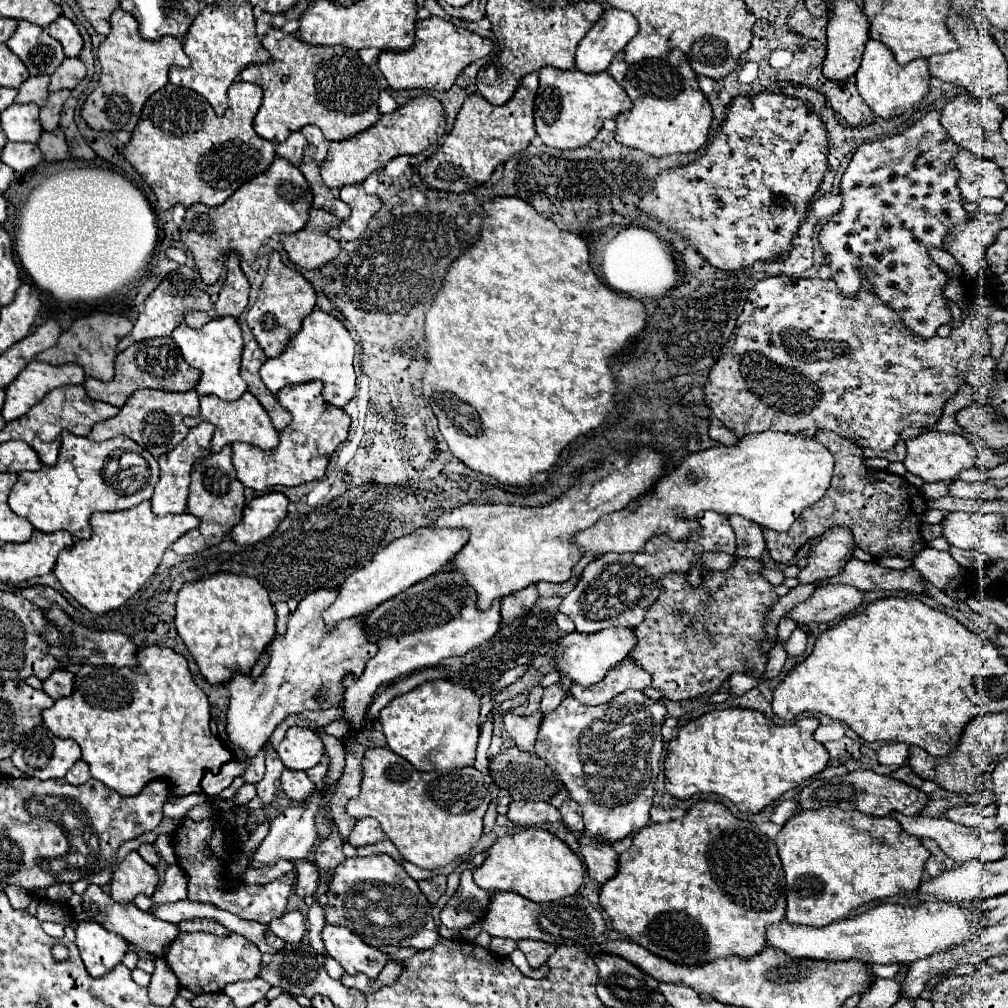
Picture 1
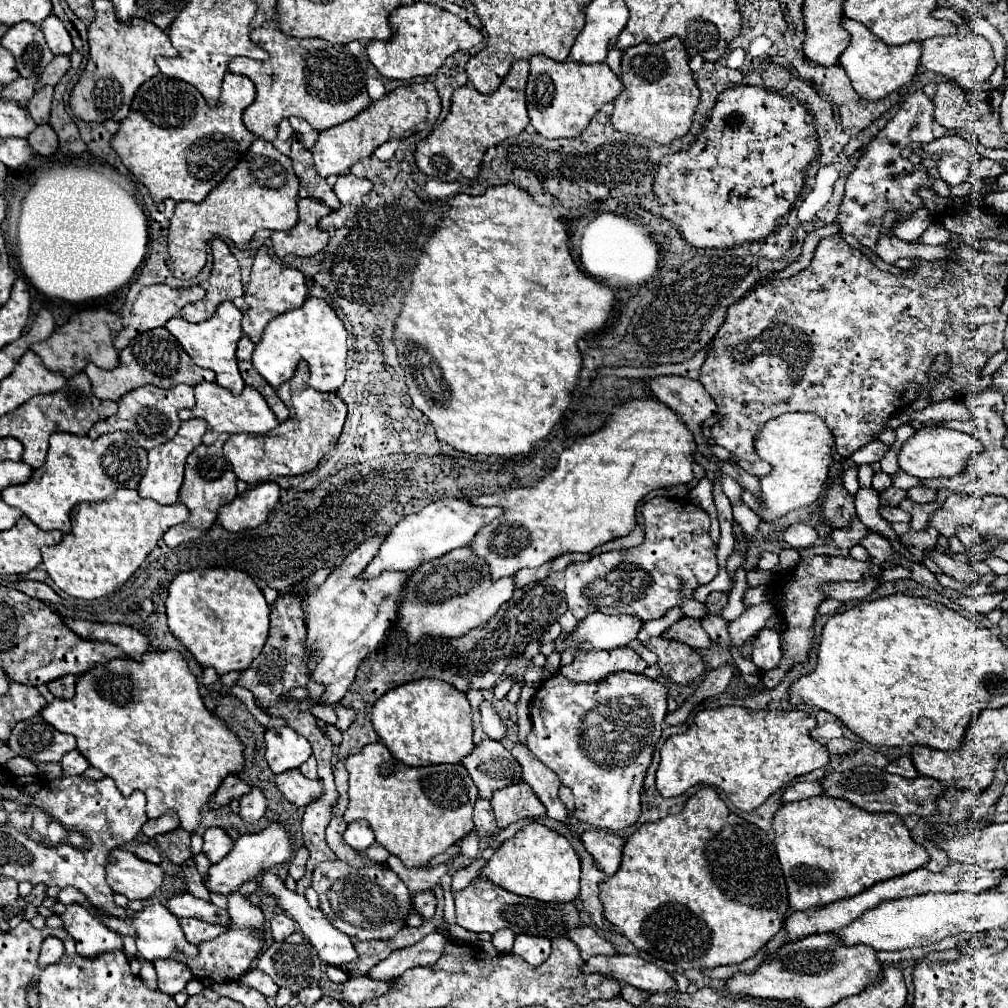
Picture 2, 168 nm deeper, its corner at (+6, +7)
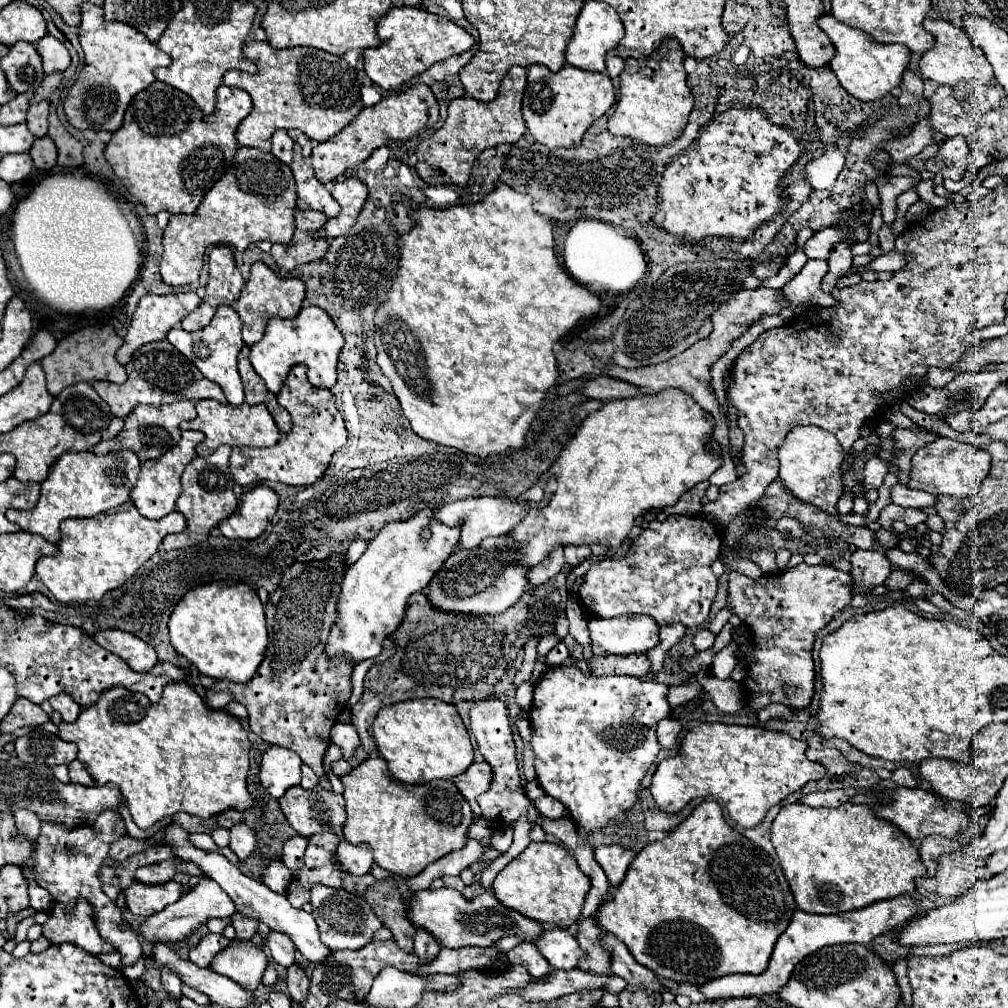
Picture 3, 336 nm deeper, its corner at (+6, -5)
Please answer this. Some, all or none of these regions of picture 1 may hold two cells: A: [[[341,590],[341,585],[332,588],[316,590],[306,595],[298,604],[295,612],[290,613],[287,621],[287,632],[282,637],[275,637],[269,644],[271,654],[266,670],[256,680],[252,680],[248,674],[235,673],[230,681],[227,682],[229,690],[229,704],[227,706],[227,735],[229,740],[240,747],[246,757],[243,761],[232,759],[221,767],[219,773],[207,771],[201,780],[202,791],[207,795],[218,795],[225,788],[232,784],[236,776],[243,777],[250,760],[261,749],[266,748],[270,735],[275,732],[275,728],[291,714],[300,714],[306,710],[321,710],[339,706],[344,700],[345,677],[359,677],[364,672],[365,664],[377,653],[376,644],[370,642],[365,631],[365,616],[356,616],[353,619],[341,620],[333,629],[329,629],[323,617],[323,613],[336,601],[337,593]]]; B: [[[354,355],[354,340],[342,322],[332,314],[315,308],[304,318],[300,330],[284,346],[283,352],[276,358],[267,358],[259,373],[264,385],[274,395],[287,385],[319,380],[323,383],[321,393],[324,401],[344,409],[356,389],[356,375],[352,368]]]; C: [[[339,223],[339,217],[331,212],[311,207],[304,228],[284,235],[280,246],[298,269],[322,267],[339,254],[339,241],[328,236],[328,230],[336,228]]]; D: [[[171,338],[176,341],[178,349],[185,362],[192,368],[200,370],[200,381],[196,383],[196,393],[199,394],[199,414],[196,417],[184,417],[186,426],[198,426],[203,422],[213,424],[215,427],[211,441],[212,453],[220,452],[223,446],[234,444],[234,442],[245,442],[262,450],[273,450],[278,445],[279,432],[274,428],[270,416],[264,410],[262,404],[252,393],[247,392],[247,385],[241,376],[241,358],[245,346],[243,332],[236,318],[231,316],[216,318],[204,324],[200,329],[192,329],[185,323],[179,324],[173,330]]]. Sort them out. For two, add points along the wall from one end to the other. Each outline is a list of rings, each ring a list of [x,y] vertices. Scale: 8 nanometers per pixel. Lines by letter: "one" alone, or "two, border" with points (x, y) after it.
A: one
B: one
C: one
D: two, border (246, 392), (237, 399), (232, 400), (222, 399), (213, 393), (199, 396)

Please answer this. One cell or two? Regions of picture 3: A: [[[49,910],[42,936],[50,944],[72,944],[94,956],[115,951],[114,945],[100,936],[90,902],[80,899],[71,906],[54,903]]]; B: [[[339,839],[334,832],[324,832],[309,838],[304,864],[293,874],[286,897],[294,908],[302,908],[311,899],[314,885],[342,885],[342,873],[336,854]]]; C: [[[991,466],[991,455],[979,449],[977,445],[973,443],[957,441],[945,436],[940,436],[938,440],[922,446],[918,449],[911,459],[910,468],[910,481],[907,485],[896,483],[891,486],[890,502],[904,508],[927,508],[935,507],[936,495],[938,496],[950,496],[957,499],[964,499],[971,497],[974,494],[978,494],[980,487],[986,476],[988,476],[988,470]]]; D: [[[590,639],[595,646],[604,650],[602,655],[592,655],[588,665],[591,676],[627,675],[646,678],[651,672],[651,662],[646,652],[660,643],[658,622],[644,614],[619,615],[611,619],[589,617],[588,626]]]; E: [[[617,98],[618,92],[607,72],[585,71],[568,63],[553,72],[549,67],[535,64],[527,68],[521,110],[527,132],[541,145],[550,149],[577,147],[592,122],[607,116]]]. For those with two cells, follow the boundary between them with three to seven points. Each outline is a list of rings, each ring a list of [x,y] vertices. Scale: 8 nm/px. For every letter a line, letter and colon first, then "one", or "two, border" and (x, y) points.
A: one
B: one
C: two, border (906, 486), (931, 492), (935, 495)
D: two, border (604, 652), (607, 651), (613, 654), (642, 652), (644, 654)
E: one

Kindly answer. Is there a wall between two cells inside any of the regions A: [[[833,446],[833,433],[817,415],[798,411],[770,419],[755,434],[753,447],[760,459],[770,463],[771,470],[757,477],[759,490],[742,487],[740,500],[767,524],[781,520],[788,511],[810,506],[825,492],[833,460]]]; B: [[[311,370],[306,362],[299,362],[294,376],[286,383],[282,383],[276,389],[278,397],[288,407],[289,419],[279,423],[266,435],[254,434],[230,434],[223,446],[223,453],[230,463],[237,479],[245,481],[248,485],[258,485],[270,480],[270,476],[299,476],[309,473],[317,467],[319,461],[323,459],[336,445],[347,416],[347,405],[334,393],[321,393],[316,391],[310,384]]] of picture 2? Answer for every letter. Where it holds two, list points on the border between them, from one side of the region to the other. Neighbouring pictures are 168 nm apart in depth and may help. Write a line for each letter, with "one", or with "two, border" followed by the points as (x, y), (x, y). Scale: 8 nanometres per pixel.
A: one
B: one

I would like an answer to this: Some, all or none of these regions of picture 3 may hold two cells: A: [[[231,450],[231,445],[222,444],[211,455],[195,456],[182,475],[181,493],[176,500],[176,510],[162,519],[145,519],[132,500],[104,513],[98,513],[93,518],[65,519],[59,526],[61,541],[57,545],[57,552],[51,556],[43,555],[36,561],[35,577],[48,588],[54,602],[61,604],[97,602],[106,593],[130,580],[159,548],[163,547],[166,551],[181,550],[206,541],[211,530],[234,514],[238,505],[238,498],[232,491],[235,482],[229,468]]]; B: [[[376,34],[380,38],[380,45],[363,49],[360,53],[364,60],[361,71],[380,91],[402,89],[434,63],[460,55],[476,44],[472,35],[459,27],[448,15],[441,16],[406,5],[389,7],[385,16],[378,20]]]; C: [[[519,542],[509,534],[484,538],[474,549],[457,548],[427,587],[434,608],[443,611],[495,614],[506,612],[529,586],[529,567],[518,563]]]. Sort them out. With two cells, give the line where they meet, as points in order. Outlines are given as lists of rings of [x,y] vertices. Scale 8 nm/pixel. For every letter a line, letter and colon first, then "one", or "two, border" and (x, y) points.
A: two, border (176, 508), (184, 517), (185, 527), (177, 533), (169, 533), (161, 541), (162, 546)
B: one
C: one

